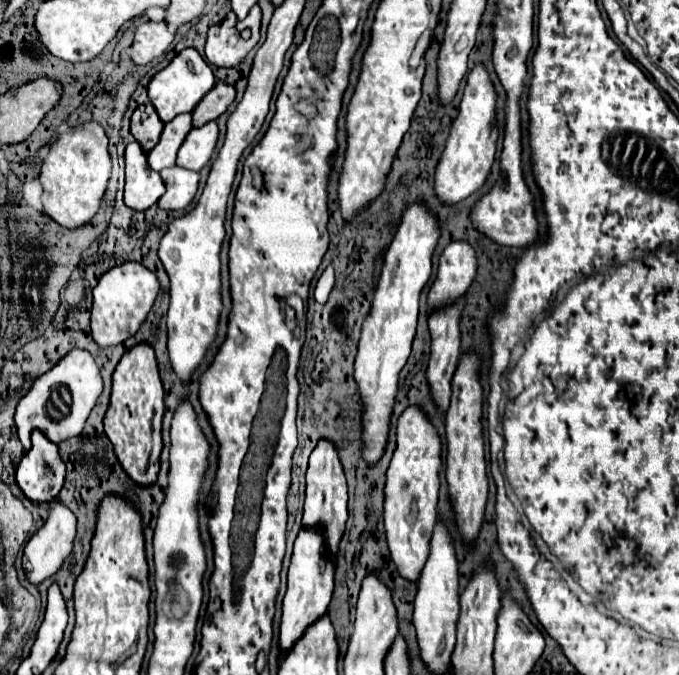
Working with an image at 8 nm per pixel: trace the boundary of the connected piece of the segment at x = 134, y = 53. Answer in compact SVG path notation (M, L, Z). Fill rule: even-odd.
M145 21L135 31L135 41L131 45L131 59L137 65L147 65L149 61L161 57L173 43L175 33L165 21Z

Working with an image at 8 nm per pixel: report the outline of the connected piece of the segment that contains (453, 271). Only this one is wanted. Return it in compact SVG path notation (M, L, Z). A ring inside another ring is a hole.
M455 241L445 247L439 259L437 279L429 291L429 313L435 307L461 297L477 273L477 255L469 241Z

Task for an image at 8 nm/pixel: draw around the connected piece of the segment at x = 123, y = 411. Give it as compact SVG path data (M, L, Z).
M137 343L127 349L113 373L113 391L109 409L105 413L105 433L113 443L115 455L127 475L135 483L151 485L157 479L159 455L161 455L161 419L165 413L165 391L159 377L159 365L155 349L149 343Z

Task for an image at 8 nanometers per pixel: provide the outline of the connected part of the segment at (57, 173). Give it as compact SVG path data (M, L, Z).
M85 121L77 127L69 127L51 145L41 165L43 185L43 211L63 227L85 225L99 209L99 201L105 193L111 177L111 159L107 151L107 135L97 121Z

